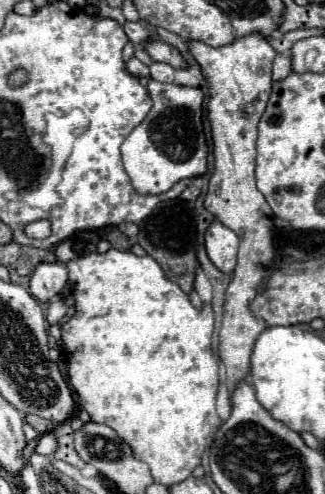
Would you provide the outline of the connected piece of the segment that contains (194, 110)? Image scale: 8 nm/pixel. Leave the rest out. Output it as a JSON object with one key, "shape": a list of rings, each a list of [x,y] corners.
{"shape":[[[149,81],[147,91],[153,107],[121,145],[123,165],[133,187],[143,195],[159,195],[177,181],[199,177],[207,171],[207,143],[203,135],[203,93],[201,89],[181,87],[175,83]]]}

